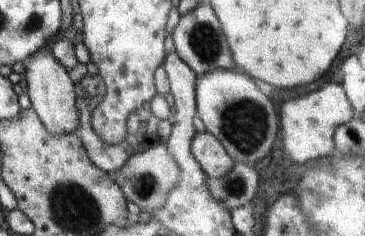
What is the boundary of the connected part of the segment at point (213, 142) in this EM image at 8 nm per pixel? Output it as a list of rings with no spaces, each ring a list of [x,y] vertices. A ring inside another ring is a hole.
[[[196,132],[192,139],[192,154],[211,179],[223,178],[235,165],[224,144],[211,132]]]

